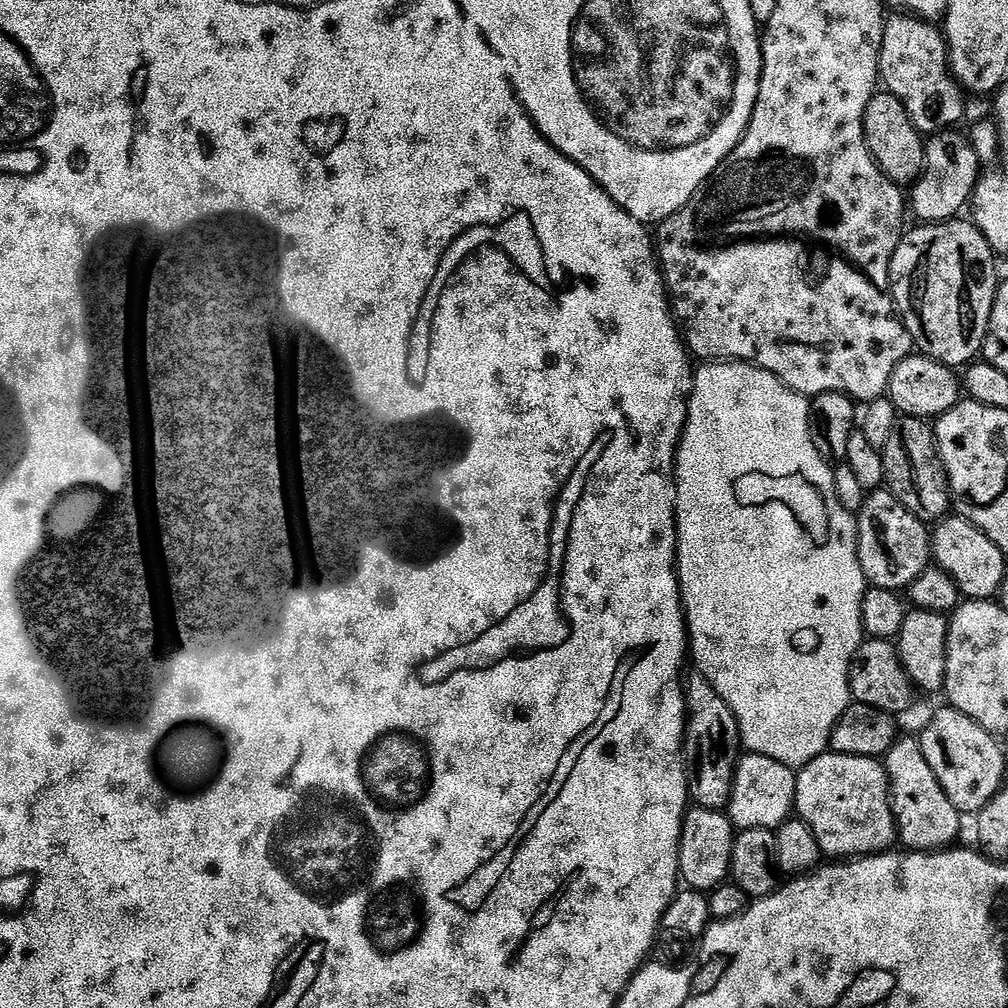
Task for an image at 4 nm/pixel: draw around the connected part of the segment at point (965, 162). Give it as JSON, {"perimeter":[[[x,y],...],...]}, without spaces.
{"perimeter":[[[945,130],[927,137],[924,146],[924,170],[919,180],[910,188],[910,208],[916,211],[917,221],[920,222],[943,222],[961,215],[960,212],[971,201],[972,194],[976,190],[976,183],[982,175],[982,162],[978,154],[972,149],[971,139],[967,135],[959,136],[959,131]]]}

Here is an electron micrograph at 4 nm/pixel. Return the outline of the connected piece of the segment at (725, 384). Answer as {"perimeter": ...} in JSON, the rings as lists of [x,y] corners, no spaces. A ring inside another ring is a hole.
{"perimeter":[[[704,362],[695,369],[692,378],[692,394],[688,398],[688,421],[684,424],[684,435],[680,438],[680,446],[676,450],[676,570],[680,577],[680,601],[684,606],[684,618],[690,641],[690,660],[693,660],[695,671],[702,673],[718,690],[718,694],[730,706],[736,715],[736,725],[740,728],[740,743],[753,756],[769,756],[774,762],[782,762],[793,770],[805,768],[815,756],[823,756],[829,747],[834,726],[840,720],[850,703],[848,690],[848,667],[852,665],[852,656],[860,649],[866,639],[864,623],[862,622],[862,602],[866,591],[866,581],[862,574],[862,566],[856,551],[858,550],[858,520],[851,512],[847,512],[838,502],[834,488],[834,468],[829,461],[818,454],[812,441],[812,421],[810,419],[810,404],[799,392],[793,392],[786,387],[774,374],[762,370],[757,364],[747,362]]]}

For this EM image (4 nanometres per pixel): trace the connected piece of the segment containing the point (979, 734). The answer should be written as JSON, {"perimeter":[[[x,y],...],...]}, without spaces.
{"perimeter":[[[943,707],[931,715],[927,727],[919,735],[920,749],[954,808],[961,815],[974,816],[1003,787],[1006,760],[997,737],[956,708]]]}

